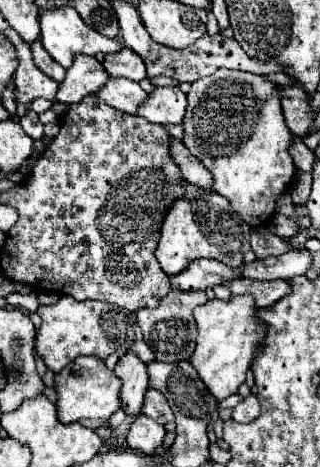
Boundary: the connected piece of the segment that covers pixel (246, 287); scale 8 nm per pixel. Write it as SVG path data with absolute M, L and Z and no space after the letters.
M236 279L224 283L232 295L242 295L242 293L252 293L256 297L258 307L272 307L278 299L284 295L292 293L292 283L284 279L276 281L258 281L258 279Z

